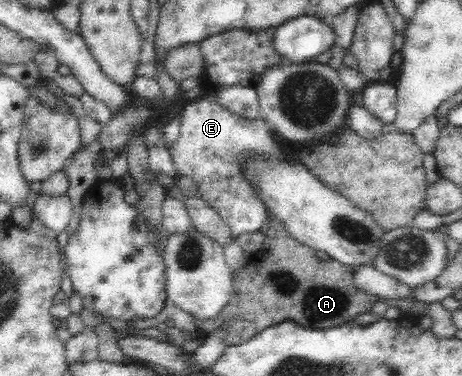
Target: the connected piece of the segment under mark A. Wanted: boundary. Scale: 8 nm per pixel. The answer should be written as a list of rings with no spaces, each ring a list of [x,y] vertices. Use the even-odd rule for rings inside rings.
[[[270,217],[269,229],[265,236],[262,249],[249,255],[246,264],[233,273],[233,294],[224,309],[216,317],[193,321],[199,334],[206,337],[227,325],[227,330],[223,333],[223,342],[229,346],[248,341],[263,329],[281,324],[288,319],[302,327],[326,329],[352,321],[356,315],[370,311],[372,305],[380,299],[380,296],[368,295],[354,285],[353,269],[350,266],[340,264],[332,258],[328,260],[319,258],[316,250],[292,237],[277,217]]]

